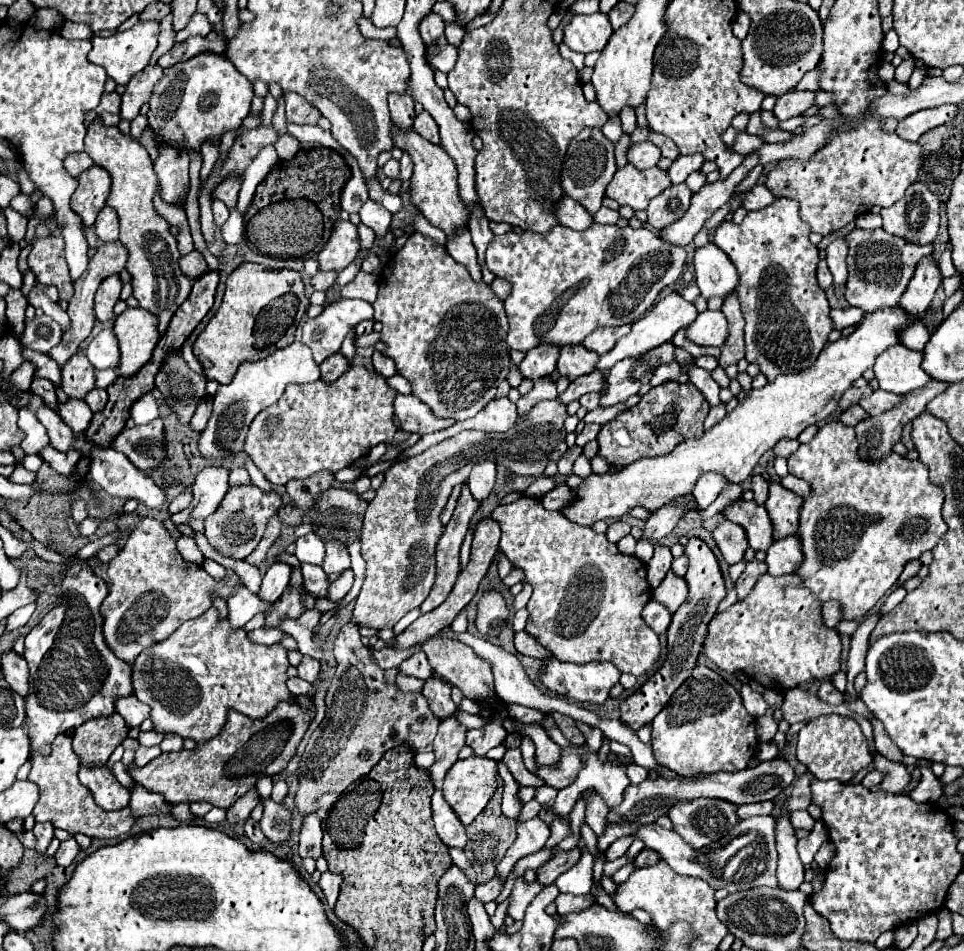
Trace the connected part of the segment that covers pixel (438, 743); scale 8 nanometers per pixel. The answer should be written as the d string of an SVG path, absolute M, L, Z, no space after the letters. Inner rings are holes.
M455 716L441 722L439 732L433 740L437 762L429 768L433 782L443 782L447 770L459 760L459 750L465 746L463 738L467 736L467 726L463 726Z

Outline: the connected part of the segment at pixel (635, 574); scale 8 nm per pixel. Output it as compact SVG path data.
M521 496L519 500L511 502L511 504L503 504L503 506L497 506L493 512L491 512L491 518L495 518L495 522L501 524L501 550L507 554L507 558L525 570L525 576L527 576L527 582L533 586L533 596L527 604L527 610L529 610L529 620L527 620L527 632L531 636L537 638L537 642L541 642L543 648L547 648L557 660L563 660L563 662L573 662L573 664L587 664L587 662L593 662L593 660L599 660L599 662L613 662L623 674L633 674L635 678L647 674L653 664L659 660L661 656L661 644L659 644L659 636L643 622L643 606L647 606L647 602L651 600L651 586L647 582L647 566L637 558L637 556L629 556L629 554L621 554L617 544L609 542L605 534L595 534L589 526L581 526L577 522L571 522L567 520L561 512L549 512L549 510L543 510L541 502L537 498L527 498L527 496Z

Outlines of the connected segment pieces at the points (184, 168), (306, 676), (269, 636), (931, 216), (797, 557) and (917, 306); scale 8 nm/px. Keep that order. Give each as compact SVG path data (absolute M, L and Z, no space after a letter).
M161 144L159 158L155 160L155 172L161 182L161 198L167 204L177 202L183 188L189 184L189 156L187 150Z
M303 656L301 664L297 666L297 672L299 672L299 678L303 678L303 680L313 684L317 674L319 674L319 660L315 660L311 656Z
M260 628L248 632L247 635L254 643L270 646L279 643L285 632L279 628Z
M915 182L909 186L907 194L899 202L895 202L889 208L883 208L881 216L883 216L883 230L885 232L899 236L899 238L905 238L909 242L917 242L919 246L931 244L937 236L937 230L939 230L939 198L935 194L931 194L923 182Z
M799 534L775 540L775 544L767 550L765 558L767 572L771 576L793 574L799 568L799 562L803 562L803 548L799 546Z
M929 254L927 258L921 258L899 304L911 314L925 314L941 280L943 280L943 276L941 276L939 264L935 262L933 254Z

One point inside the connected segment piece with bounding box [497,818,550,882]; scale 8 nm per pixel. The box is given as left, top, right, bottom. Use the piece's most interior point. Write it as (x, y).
(532, 835)

